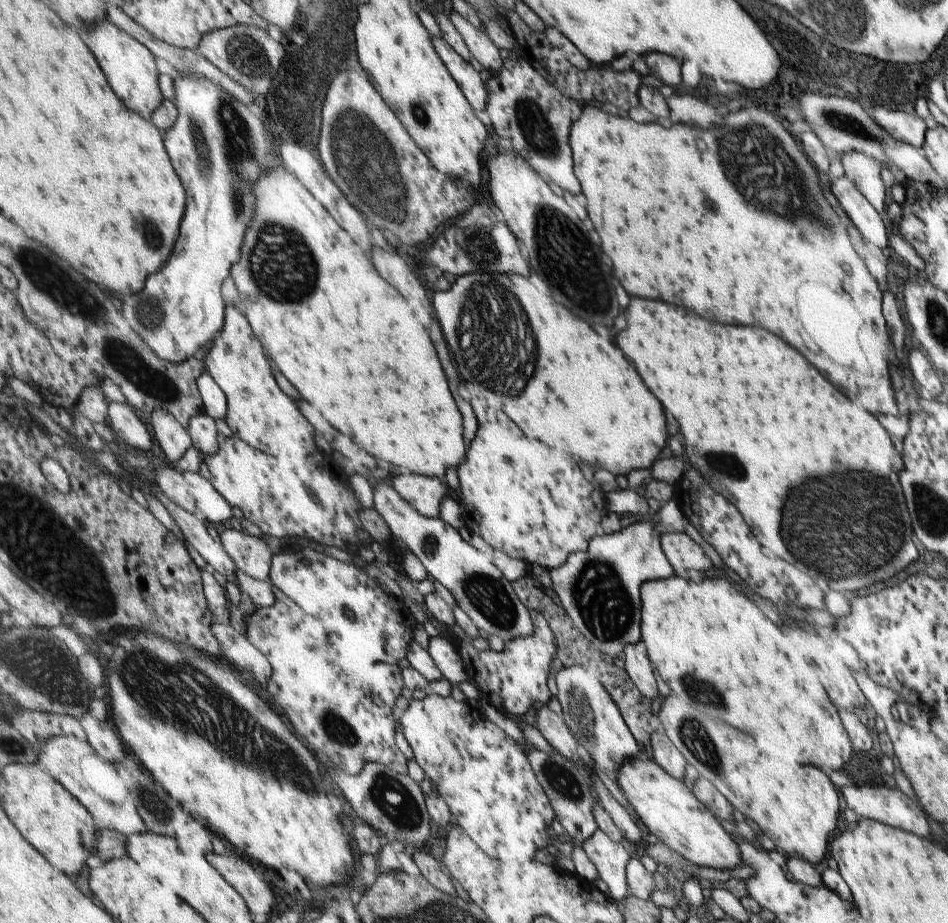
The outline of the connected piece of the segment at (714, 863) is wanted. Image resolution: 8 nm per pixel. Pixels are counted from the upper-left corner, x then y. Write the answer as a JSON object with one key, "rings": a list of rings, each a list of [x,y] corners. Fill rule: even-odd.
{"rings":[[[639,754],[637,758],[629,759],[625,765],[617,770],[617,774],[613,778],[618,788],[625,794],[633,812],[637,814],[639,821],[641,820],[649,833],[655,836],[657,842],[660,841],[681,858],[698,867],[717,870],[731,870],[735,866],[743,864],[744,858],[740,846],[737,846],[737,842],[731,840],[729,834],[715,822],[715,816],[693,796],[682,781],[666,774],[651,758]]]}

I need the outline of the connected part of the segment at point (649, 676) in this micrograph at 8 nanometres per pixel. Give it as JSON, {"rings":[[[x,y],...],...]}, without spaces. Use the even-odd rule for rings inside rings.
{"rings":[[[635,645],[625,646],[623,652],[625,660],[623,670],[627,678],[631,680],[631,684],[637,688],[641,696],[645,696],[650,702],[659,700],[652,664],[649,663],[645,652]]]}

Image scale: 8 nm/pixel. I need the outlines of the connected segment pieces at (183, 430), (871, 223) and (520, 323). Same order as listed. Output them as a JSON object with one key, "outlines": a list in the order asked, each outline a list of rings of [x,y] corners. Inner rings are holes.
{"outlines":[[[[157,410],[151,415],[151,426],[158,449],[165,454],[169,464],[175,465],[193,446],[187,427],[181,426],[167,410]]],[[[844,175],[830,184],[830,193],[845,211],[847,220],[855,226],[865,244],[872,244],[883,250],[887,247],[888,236],[881,216],[857,191],[857,188]]],[[[483,272],[467,274],[467,276],[461,276],[453,284],[451,290],[447,290],[447,292],[435,292],[433,305],[433,311],[437,314],[437,318],[439,318],[439,322],[441,322],[443,330],[445,330],[447,342],[449,342],[449,346],[451,346],[455,358],[457,358],[457,366],[461,370],[461,378],[465,382],[471,382],[471,384],[475,384],[475,382],[483,384],[483,386],[487,386],[493,392],[505,392],[507,396],[513,396],[515,398],[515,418],[511,418],[511,420],[515,420],[521,425],[525,424],[527,429],[531,426],[533,430],[529,434],[532,436],[545,438],[547,442],[553,442],[553,446],[557,444],[557,448],[561,448],[561,442],[567,440],[573,456],[579,456],[579,458],[587,460],[591,466],[607,470],[609,474],[615,477],[619,475],[626,476],[629,472],[639,470],[639,468],[649,468],[655,461],[655,458],[657,458],[659,450],[665,446],[667,434],[665,434],[665,418],[663,418],[661,404],[657,402],[657,398],[653,396],[653,392],[647,390],[647,386],[641,382],[641,378],[637,376],[633,364],[629,364],[629,360],[625,360],[625,354],[621,352],[621,348],[617,346],[617,342],[607,342],[601,336],[597,336],[589,328],[589,324],[585,320],[581,320],[579,316],[573,314],[563,304],[557,304],[553,300],[553,296],[543,294],[537,286],[531,284],[531,280],[527,276],[517,276],[515,272],[513,274],[483,274]],[[525,322],[527,322],[527,330],[529,330],[527,332],[527,340],[523,340],[523,326],[525,326]]]]}

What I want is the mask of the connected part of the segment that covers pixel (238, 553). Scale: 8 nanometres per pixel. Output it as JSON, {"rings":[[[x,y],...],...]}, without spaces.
{"rings":[[[218,528],[222,546],[233,562],[237,564],[237,569],[245,572],[248,576],[256,580],[266,582],[271,579],[271,546],[263,540],[249,536],[239,530],[231,528]]]}

